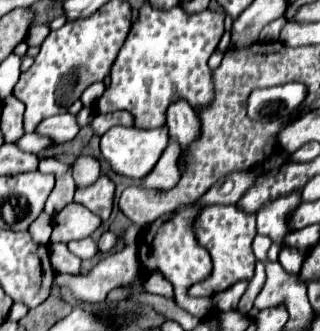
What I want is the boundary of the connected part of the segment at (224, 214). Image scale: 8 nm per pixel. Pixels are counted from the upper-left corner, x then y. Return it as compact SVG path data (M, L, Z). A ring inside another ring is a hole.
M210 205L210 207L200 209L192 227L194 227L194 235L196 235L196 239L200 239L202 247L206 247L210 251L212 261L214 261L214 271L208 279L204 279L188 289L190 297L214 295L218 291L228 289L236 281L250 279L254 275L256 257L252 253L252 241L256 237L256 217L240 213L240 209L236 209L234 205Z

